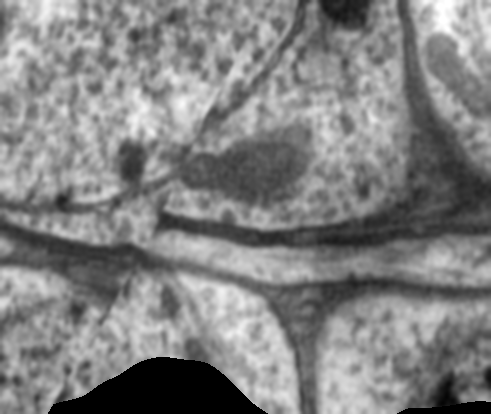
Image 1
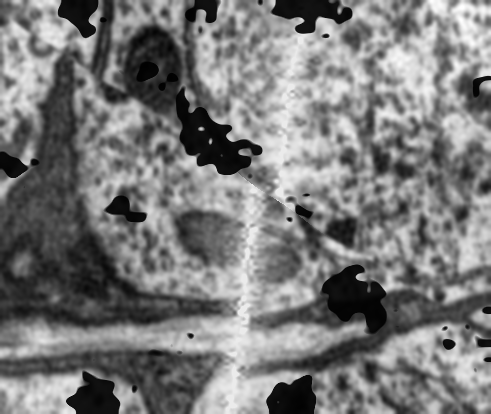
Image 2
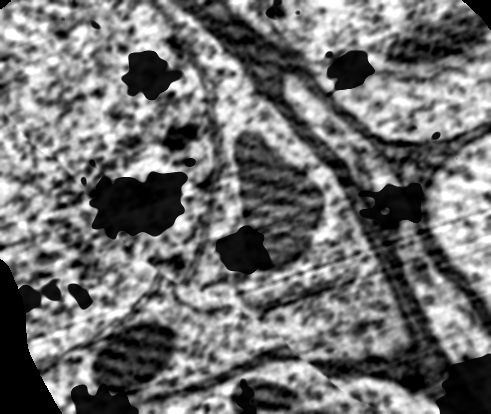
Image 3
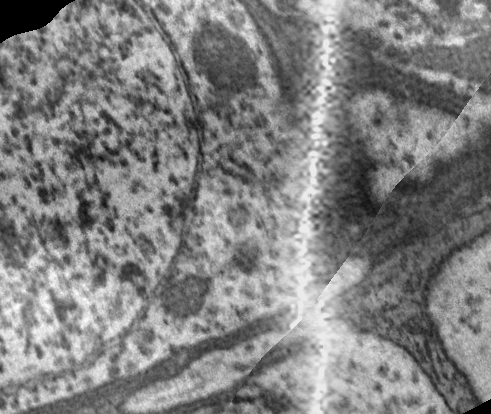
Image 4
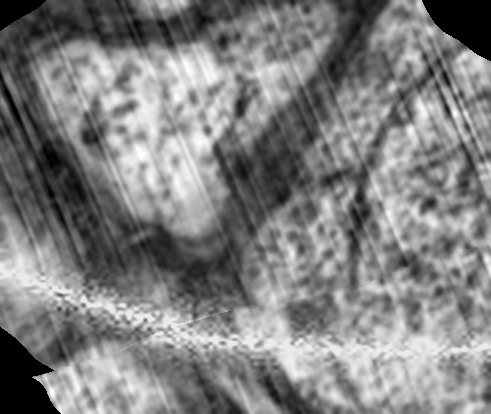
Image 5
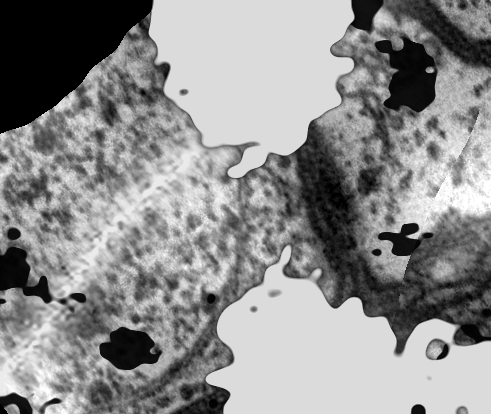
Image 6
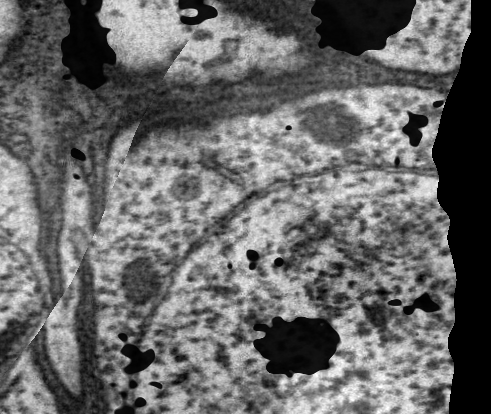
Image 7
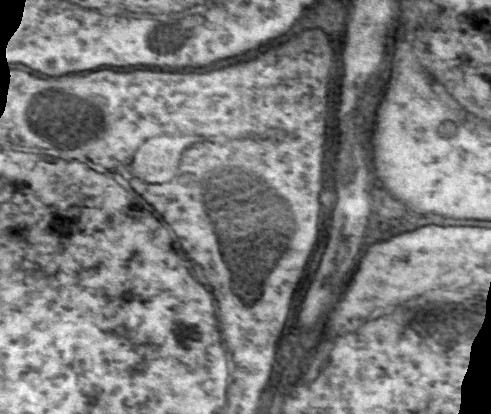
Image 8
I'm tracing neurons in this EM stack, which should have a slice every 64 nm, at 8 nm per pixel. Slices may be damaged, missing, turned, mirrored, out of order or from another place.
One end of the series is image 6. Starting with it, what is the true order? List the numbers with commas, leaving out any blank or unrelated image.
6, 5, 7, 4, 2, 1, 3, 8

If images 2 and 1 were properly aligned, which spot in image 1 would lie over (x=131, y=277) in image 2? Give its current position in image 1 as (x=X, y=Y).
(x=341, y=207)

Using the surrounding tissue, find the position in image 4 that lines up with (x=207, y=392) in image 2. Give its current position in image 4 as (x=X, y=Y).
(x=361, y=328)

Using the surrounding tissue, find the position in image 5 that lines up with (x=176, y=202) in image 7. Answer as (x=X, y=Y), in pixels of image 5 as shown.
(x=309, y=229)

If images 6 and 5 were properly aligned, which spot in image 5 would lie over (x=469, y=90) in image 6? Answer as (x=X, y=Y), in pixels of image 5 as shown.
(x=158, y=60)

